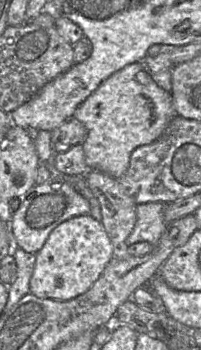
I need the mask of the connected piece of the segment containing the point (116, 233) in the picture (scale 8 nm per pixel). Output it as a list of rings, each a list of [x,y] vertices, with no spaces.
[[[88,170],[84,177],[100,204],[101,222],[111,240],[113,258],[127,259],[130,253],[126,239],[137,220],[137,203],[118,179],[104,172]]]

